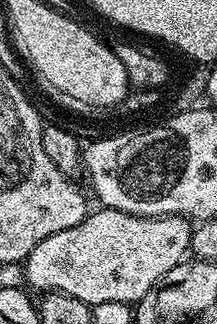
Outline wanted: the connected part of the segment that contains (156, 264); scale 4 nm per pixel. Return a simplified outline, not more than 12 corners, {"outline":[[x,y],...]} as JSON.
{"outline":[[103,206],[22,264],[29,289],[135,305],[189,255],[185,217]]}

